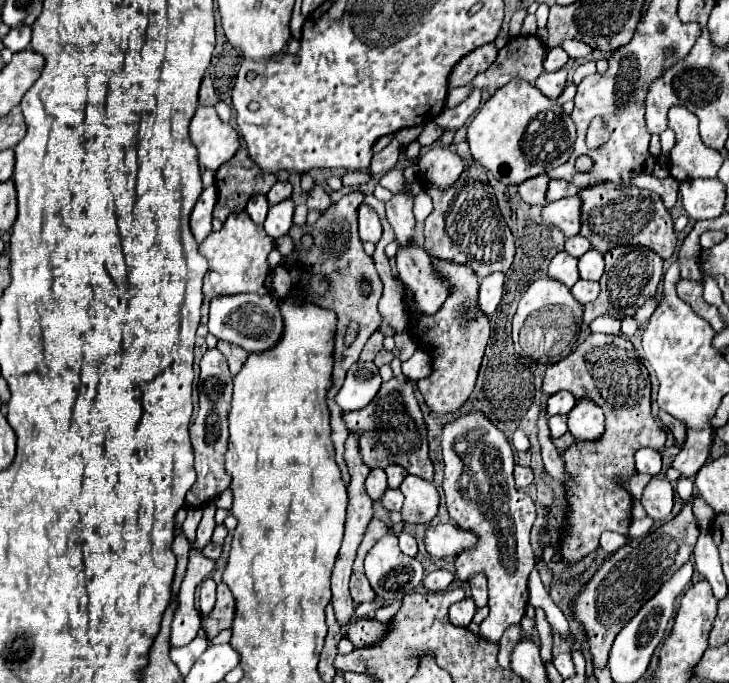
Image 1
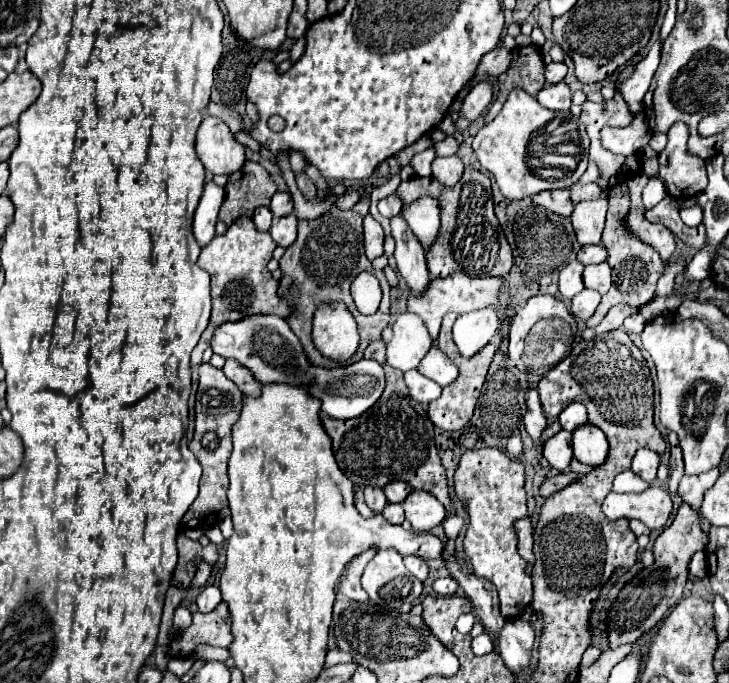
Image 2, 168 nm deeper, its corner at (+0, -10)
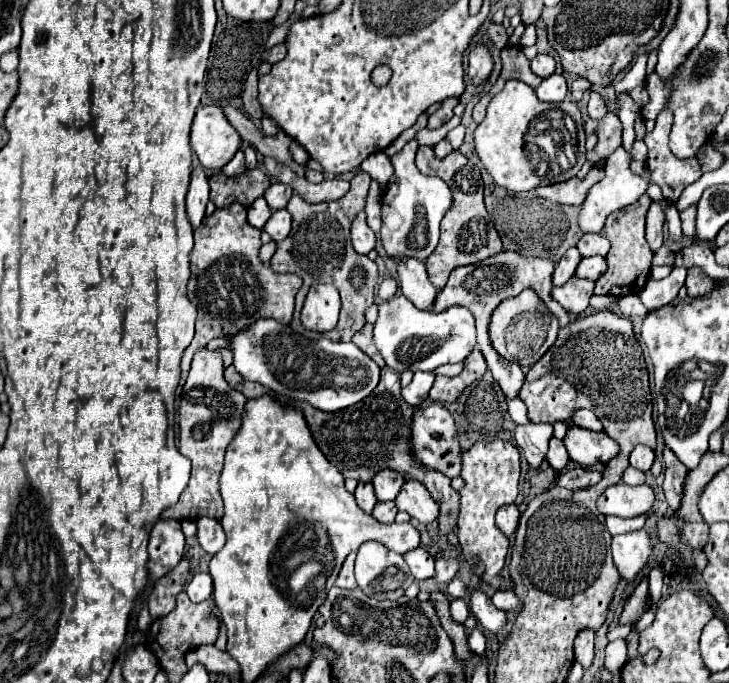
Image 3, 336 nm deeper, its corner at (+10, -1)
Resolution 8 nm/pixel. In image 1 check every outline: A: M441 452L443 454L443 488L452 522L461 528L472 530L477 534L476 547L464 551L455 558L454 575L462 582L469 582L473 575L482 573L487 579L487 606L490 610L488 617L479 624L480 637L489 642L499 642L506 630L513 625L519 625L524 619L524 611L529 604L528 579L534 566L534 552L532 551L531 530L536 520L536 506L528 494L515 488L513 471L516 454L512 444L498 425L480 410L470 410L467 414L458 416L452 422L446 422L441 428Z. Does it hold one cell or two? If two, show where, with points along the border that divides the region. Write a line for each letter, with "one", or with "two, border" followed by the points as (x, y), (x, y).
A: one

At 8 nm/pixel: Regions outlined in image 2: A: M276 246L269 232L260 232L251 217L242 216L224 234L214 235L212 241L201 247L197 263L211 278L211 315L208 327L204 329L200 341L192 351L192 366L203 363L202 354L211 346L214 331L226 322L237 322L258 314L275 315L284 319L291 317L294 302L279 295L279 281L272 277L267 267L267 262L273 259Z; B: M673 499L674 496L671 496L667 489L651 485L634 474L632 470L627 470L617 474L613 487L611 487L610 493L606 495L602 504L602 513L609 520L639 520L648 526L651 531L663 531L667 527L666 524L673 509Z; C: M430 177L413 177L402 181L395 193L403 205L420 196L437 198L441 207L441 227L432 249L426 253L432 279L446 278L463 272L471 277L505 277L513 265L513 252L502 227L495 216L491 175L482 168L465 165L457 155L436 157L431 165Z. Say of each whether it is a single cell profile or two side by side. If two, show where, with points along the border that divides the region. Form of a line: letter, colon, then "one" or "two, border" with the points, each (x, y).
A: one
B: two, border (651, 485), (638, 492), (611, 491)
C: two, border (466, 166), (462, 170), (461, 176), (450, 186), (441, 183), (431, 176)

